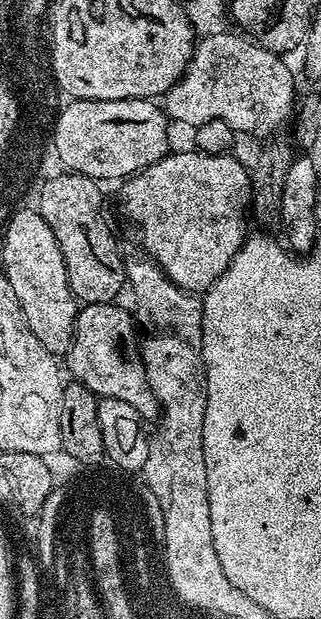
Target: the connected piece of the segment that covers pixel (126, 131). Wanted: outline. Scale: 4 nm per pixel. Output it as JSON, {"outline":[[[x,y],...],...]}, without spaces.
{"outline":[[[148,98],[127,100],[69,100],[60,107],[51,142],[59,152],[66,171],[88,178],[128,179],[170,153],[170,119],[156,101]]]}

